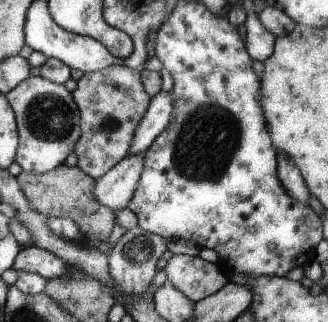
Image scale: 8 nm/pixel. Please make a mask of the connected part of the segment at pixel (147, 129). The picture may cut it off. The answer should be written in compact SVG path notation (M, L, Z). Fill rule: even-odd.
M160 91L153 96L137 132L134 133L129 155L146 151L154 143L154 139L168 127L172 111L174 111L174 99L170 91Z

